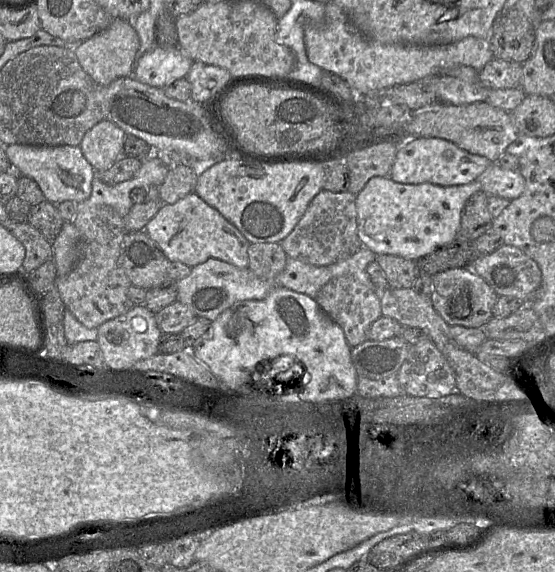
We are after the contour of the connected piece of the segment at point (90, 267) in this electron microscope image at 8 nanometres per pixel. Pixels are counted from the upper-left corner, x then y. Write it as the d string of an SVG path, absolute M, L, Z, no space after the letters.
M108 205L78 212L72 223L80 233L81 258L68 275L57 277L55 285L66 308L87 328L98 328L135 306L128 298L131 282L118 265L121 243L128 231L123 217Z

